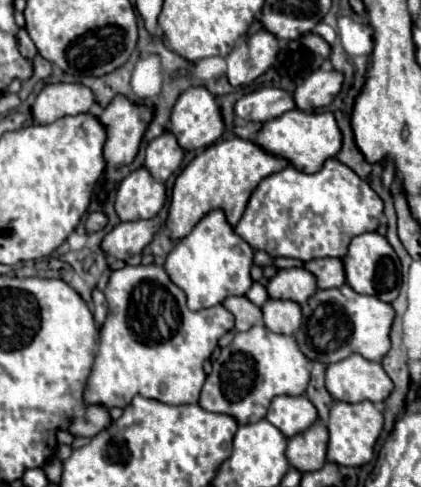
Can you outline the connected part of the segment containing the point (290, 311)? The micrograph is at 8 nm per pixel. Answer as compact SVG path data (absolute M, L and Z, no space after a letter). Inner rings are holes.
M269 299L263 307L263 323L269 331L281 335L293 335L297 325L301 325L301 305L293 301L273 301Z

